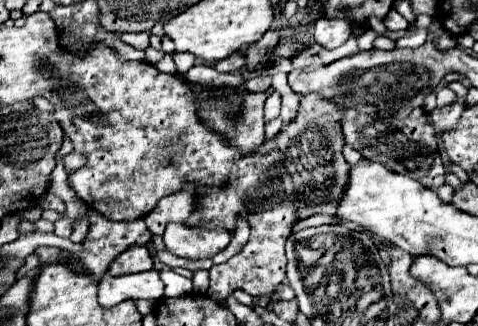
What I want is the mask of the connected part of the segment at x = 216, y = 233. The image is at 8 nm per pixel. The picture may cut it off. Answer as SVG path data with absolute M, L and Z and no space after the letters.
M167 223L163 241L165 247L177 257L203 259L213 257L215 253L219 253L229 245L229 231L221 227L205 229L205 227L189 227L185 223Z

